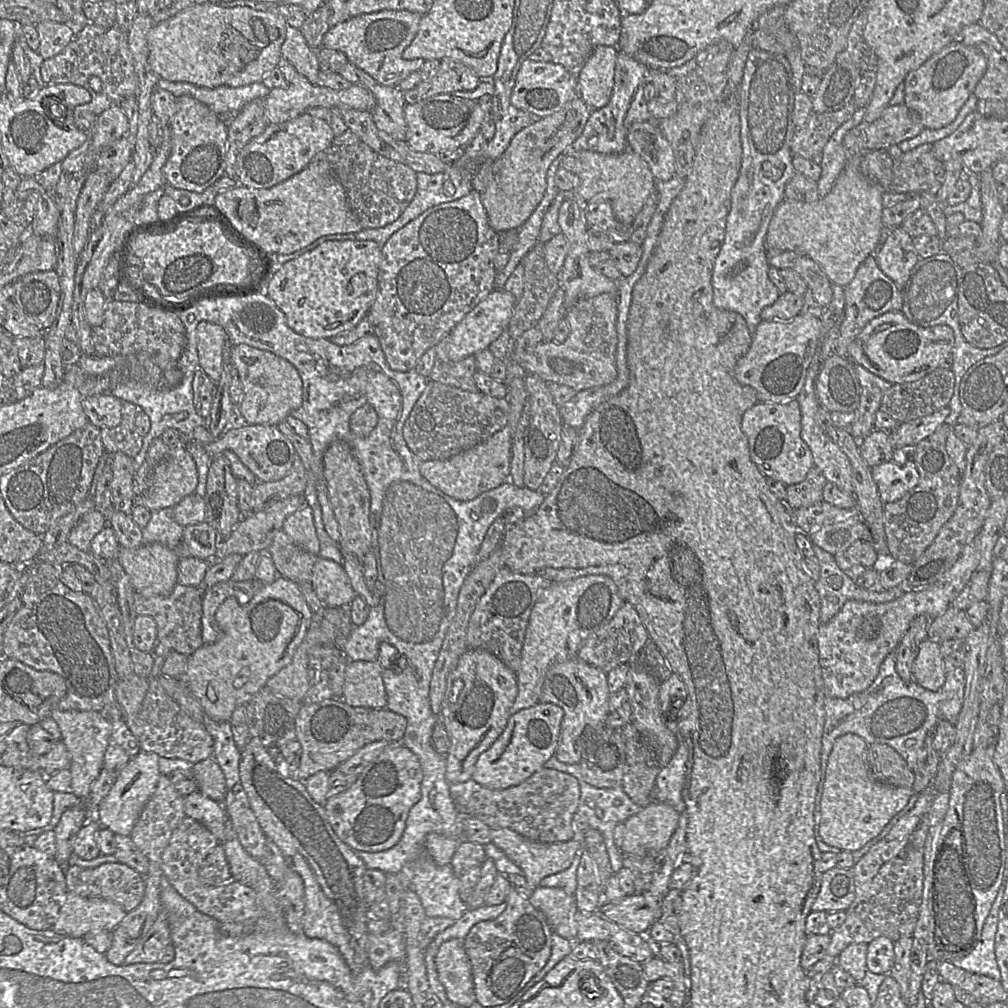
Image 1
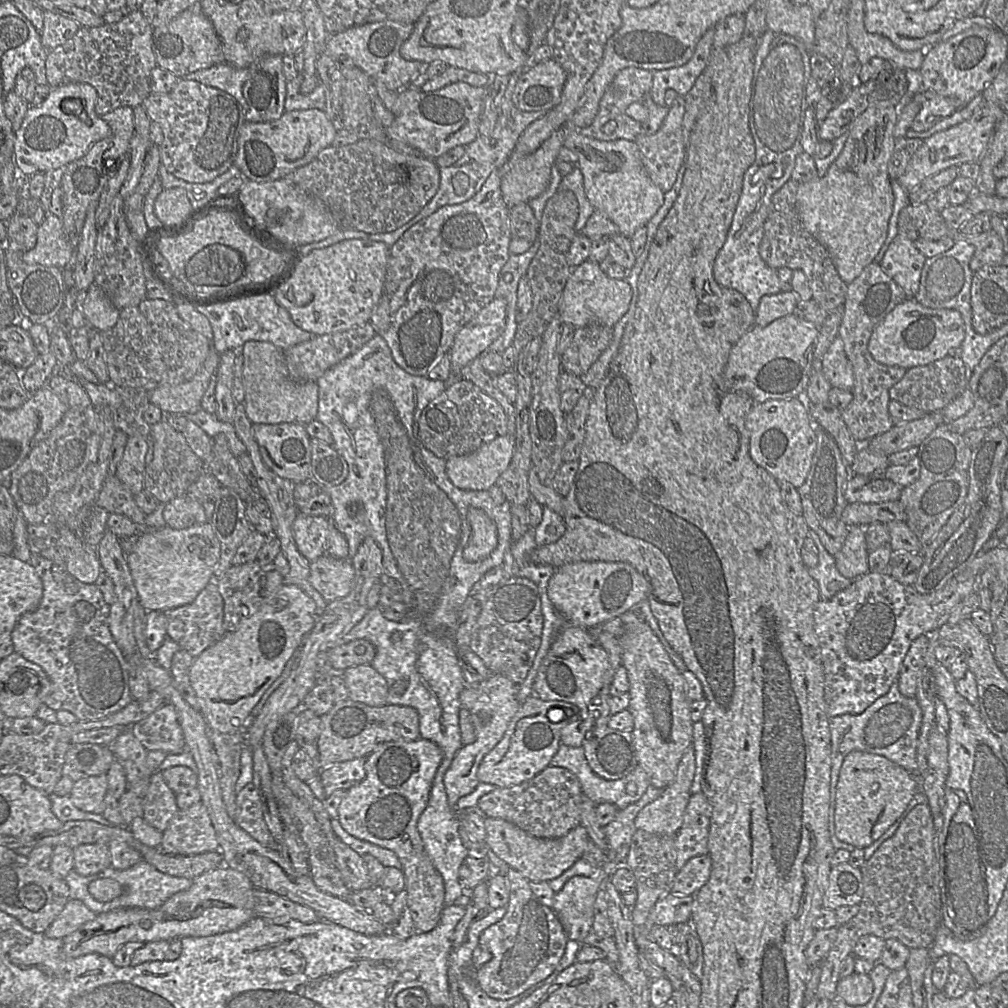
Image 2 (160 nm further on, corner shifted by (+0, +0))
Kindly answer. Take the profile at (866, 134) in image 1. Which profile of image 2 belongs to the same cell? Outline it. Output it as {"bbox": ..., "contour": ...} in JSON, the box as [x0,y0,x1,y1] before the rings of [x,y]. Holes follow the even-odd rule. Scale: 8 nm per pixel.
{"bbox":[911,91,958,131],"contour":[[[923,91],[923,94],[925,101],[911,125],[913,131],[926,131],[958,110],[953,100],[948,97],[941,96],[934,91]]]}

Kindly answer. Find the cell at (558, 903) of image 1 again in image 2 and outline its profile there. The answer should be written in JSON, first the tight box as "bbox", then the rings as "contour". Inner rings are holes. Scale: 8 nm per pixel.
{"bbox":[552,876,601,943],"contour":[[[574,876],[555,894],[552,909],[569,940],[581,943],[592,931],[594,904],[601,887],[591,878]]]}

